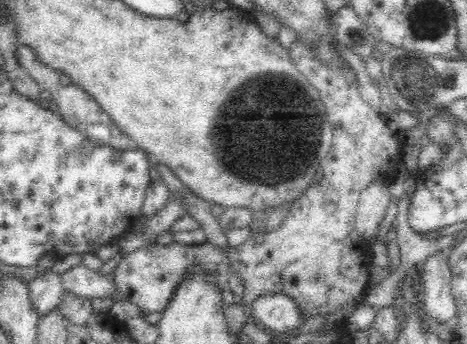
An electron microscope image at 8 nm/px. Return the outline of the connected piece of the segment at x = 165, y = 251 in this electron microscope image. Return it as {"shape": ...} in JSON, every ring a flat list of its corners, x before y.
{"shape":[[155,240,144,244,139,249,124,254,120,263,113,269,113,285,121,298,134,302,138,311,145,314,160,314,168,308,174,292,184,283,188,272,194,272,194,268,203,270,207,280,217,290,234,290,240,295,243,290,243,282,238,273,230,266,227,254,220,252,216,246,207,241,202,244,189,245,164,244]]}

